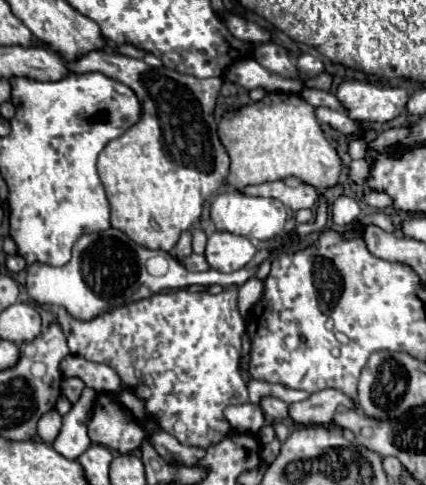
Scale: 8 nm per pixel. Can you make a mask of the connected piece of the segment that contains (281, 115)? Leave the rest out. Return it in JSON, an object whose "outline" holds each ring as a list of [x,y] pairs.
{"outline":[[[267,93],[257,103],[225,113],[219,121],[219,139],[231,157],[229,185],[237,189],[297,177],[323,193],[337,183],[343,169],[337,147],[325,137],[315,117],[315,107],[293,93]]]}

